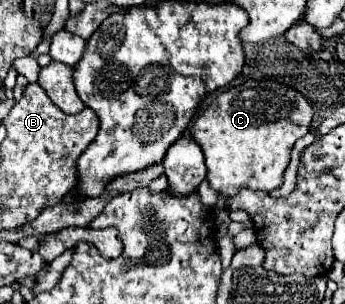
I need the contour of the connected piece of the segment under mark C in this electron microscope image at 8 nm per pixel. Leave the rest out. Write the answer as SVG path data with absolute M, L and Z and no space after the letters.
M272 79L230 85L190 129L192 139L206 157L206 181L226 197L242 187L268 193L278 189L290 163L290 151L294 143L310 131L312 115L312 105L302 93Z

